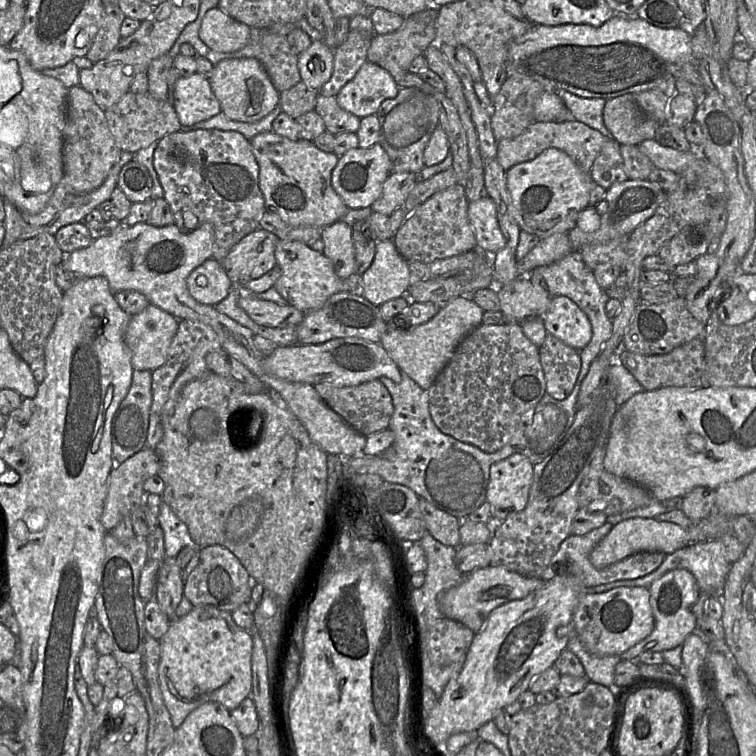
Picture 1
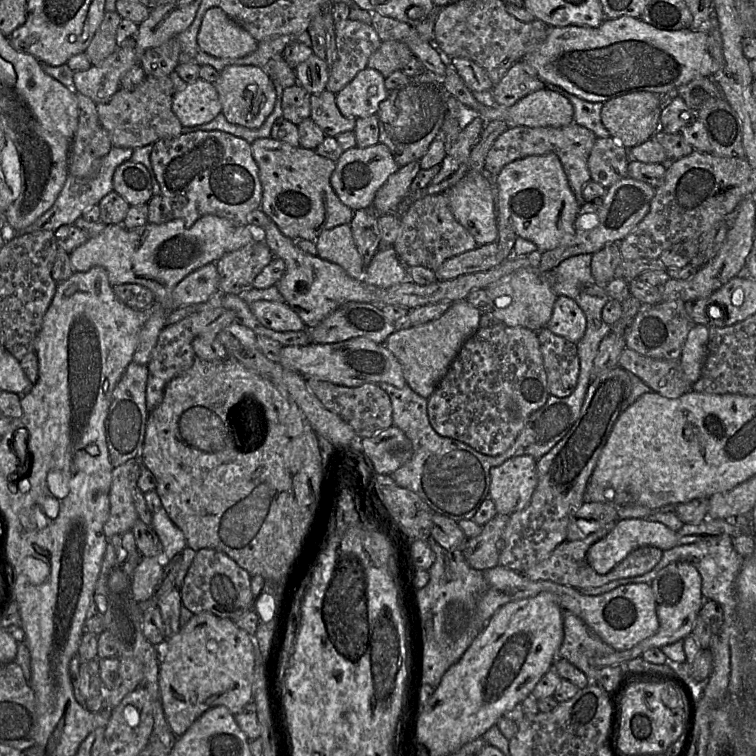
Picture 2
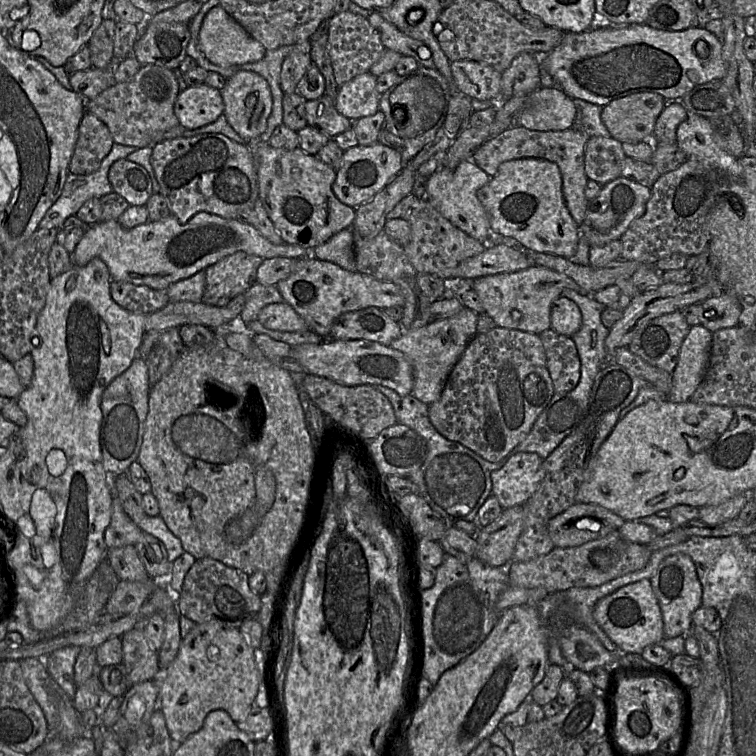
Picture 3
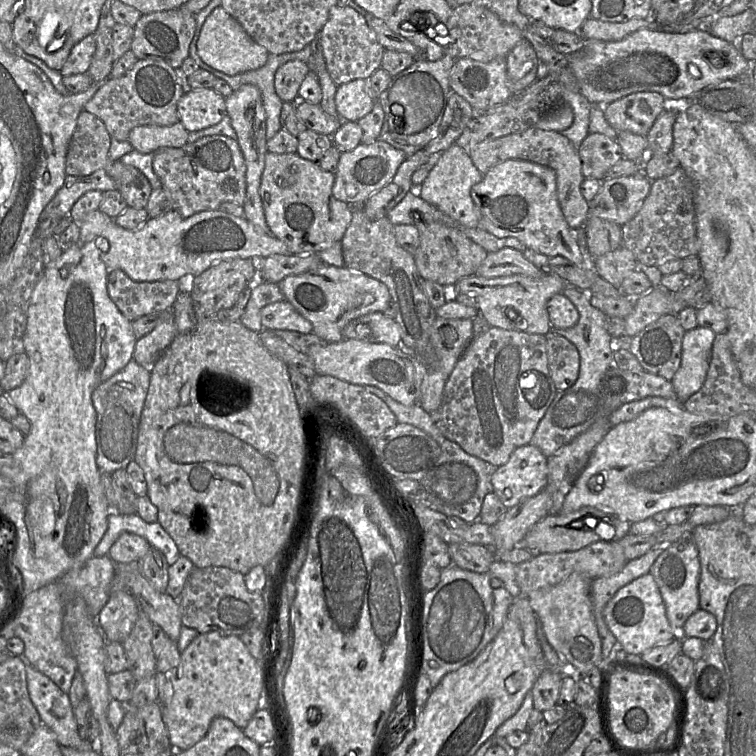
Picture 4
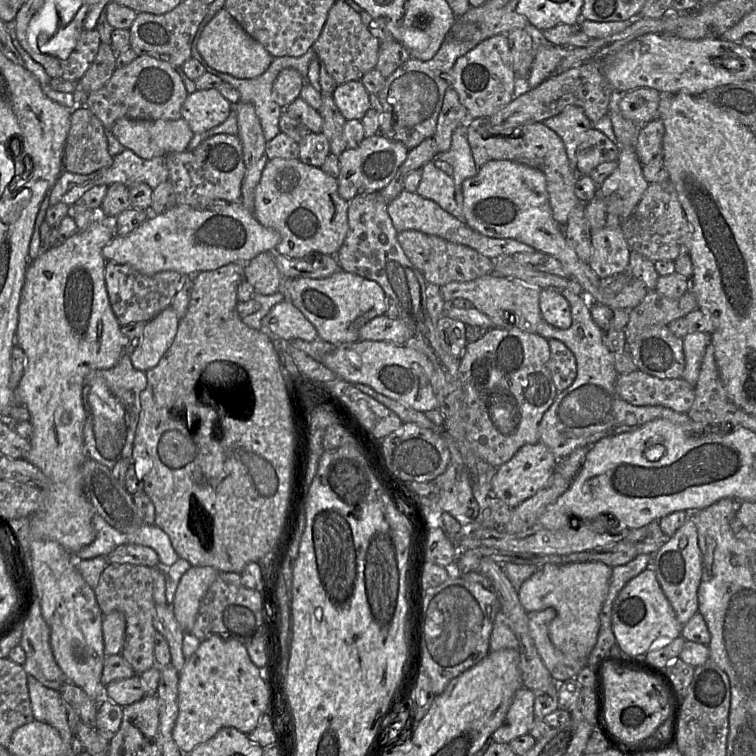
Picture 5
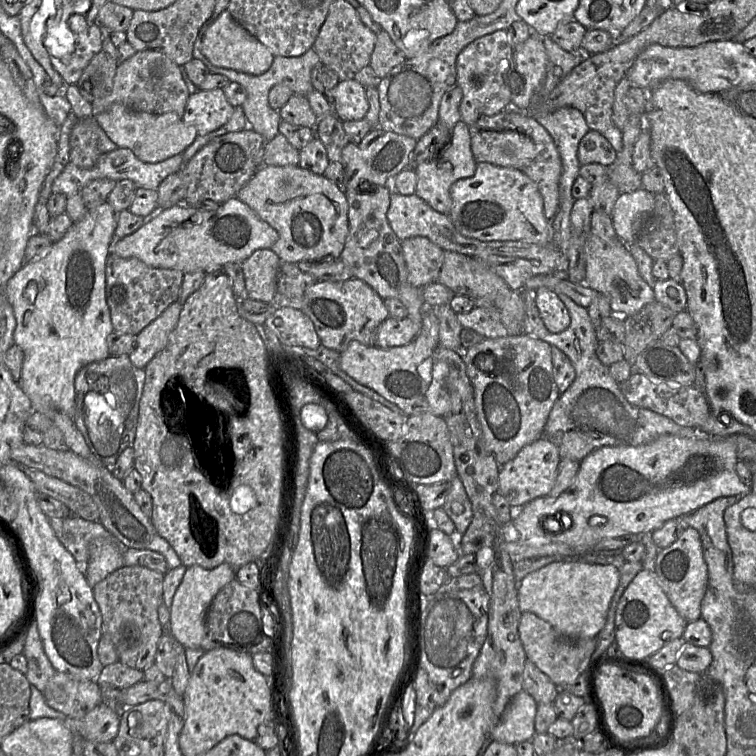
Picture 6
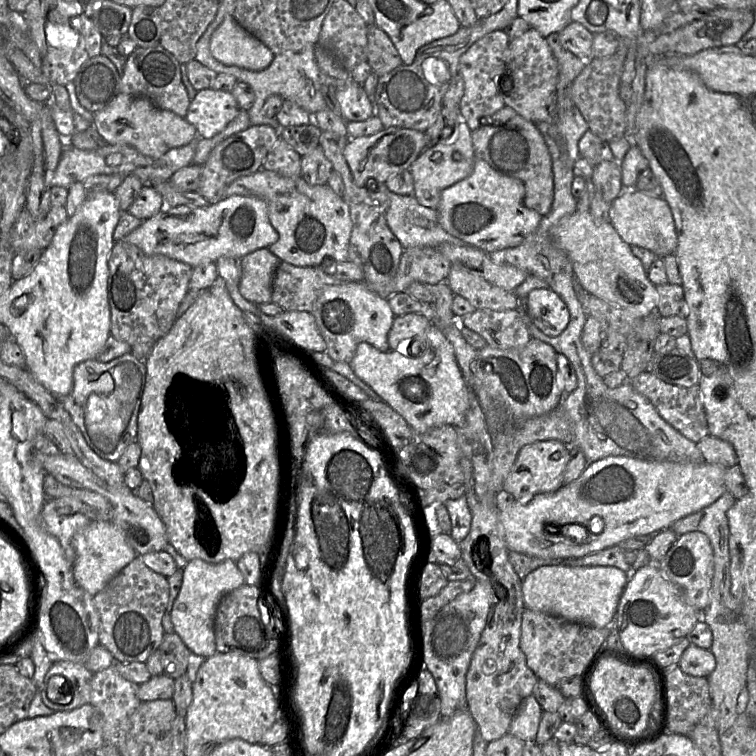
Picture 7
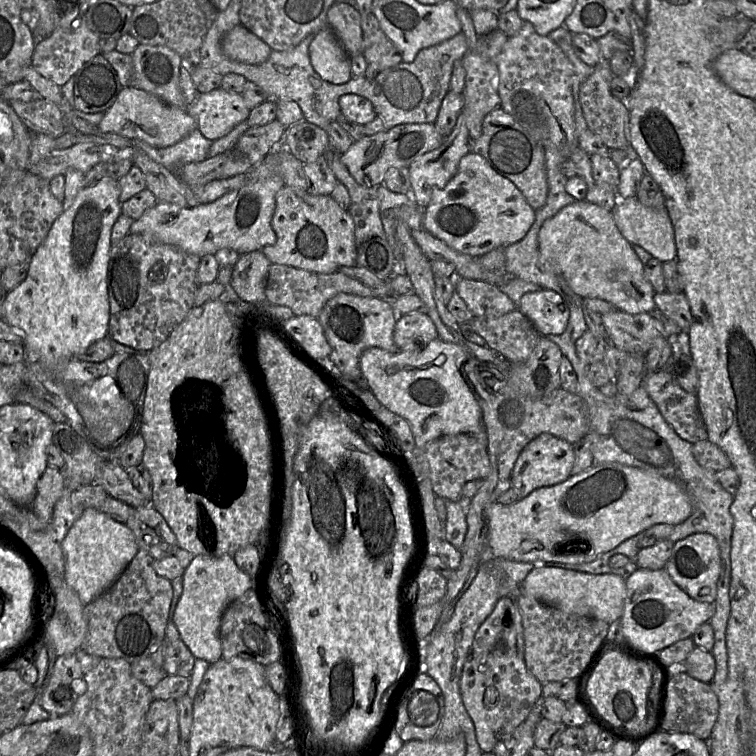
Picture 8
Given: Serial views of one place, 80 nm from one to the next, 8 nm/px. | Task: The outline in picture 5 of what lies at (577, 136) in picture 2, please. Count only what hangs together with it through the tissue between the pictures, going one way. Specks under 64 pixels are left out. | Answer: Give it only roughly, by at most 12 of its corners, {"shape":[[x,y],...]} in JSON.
{"shape":[[469,119],[478,169],[511,160],[542,171],[553,217],[581,203],[580,176],[556,132],[540,122],[500,131]]}

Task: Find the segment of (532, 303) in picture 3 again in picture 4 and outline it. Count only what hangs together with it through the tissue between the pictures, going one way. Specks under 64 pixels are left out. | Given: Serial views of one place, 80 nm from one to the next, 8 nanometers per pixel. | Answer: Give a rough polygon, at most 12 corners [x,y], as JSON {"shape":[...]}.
{"shape":[[557,274],[472,275],[474,296],[491,327],[546,335],[547,303],[569,282]]}

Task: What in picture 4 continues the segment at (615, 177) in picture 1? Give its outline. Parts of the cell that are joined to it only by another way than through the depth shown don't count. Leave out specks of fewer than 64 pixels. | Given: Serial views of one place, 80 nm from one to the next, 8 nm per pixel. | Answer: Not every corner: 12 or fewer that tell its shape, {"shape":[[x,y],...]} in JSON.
{"shape":[[589,133],[578,151],[583,176],[600,181],[623,158],[617,140]]}

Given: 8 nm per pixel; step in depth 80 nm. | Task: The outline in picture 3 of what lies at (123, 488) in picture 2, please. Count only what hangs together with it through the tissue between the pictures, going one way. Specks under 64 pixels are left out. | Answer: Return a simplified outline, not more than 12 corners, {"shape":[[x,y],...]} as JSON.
{"shape":[[112,492],[107,549],[135,545],[143,532]]}

